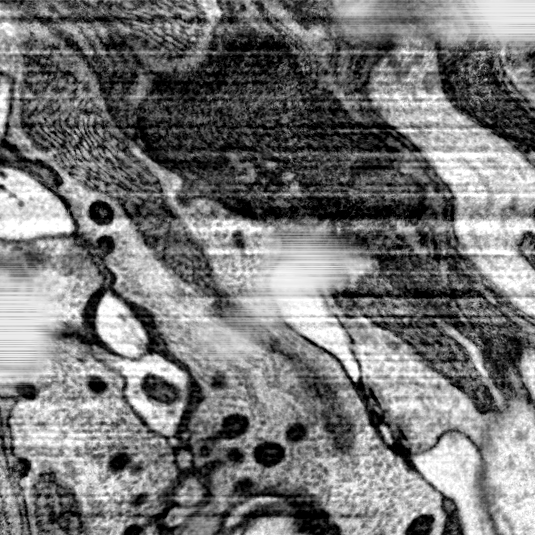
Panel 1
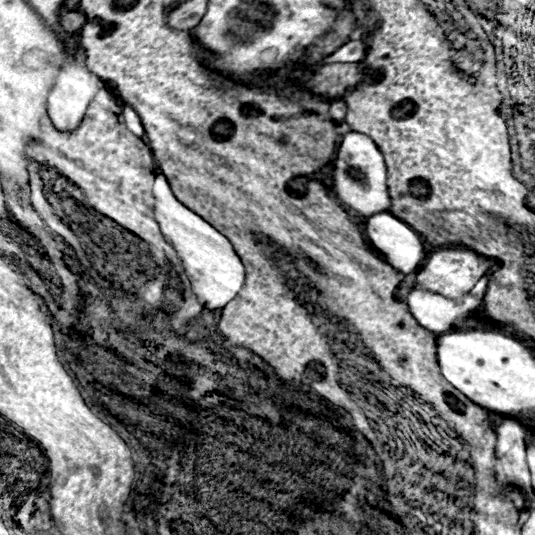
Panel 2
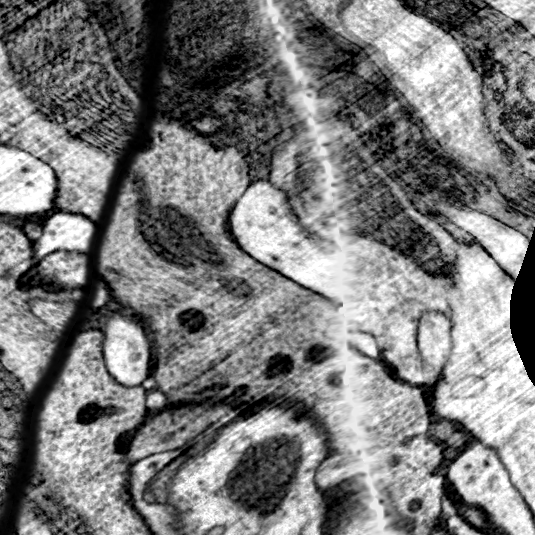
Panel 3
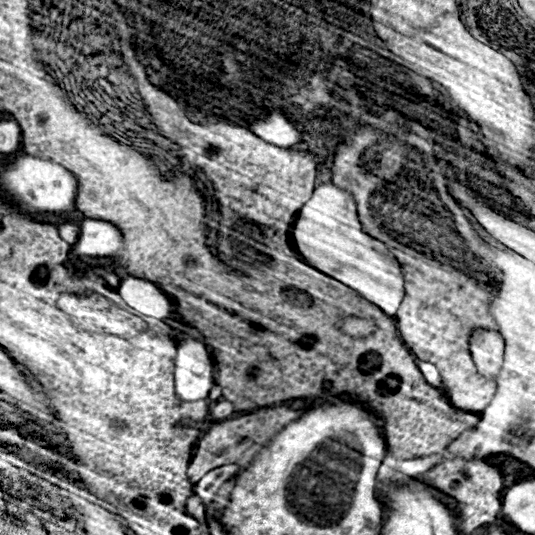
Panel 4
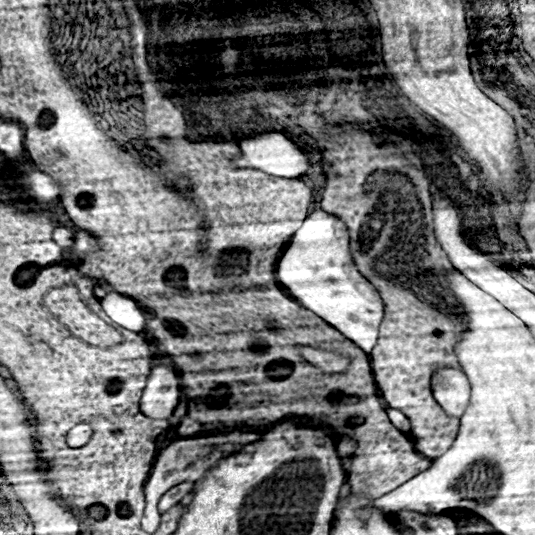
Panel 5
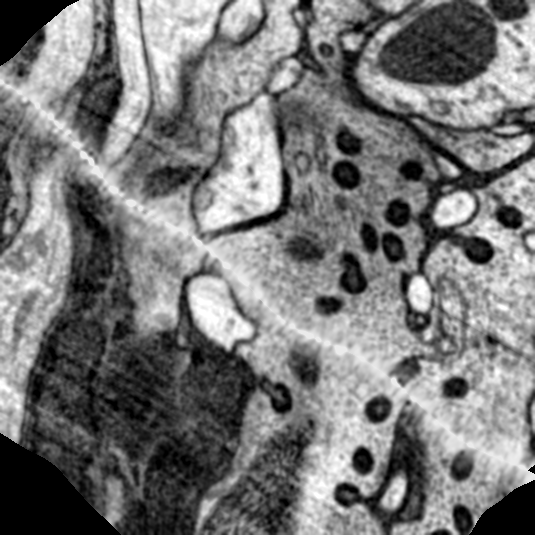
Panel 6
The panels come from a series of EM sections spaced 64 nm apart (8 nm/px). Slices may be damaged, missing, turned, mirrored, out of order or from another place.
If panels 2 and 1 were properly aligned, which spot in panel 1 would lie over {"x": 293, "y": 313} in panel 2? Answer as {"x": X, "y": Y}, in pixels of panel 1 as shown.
{"x": 212, "y": 253}

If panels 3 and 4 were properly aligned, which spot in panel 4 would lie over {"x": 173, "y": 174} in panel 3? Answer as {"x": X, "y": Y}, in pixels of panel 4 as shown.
{"x": 241, "y": 185}

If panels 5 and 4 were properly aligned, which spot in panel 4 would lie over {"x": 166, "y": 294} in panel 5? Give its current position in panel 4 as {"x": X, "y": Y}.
{"x": 183, "y": 278}

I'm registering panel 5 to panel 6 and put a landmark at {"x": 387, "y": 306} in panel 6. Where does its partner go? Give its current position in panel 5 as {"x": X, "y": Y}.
{"x": 134, "y": 282}

